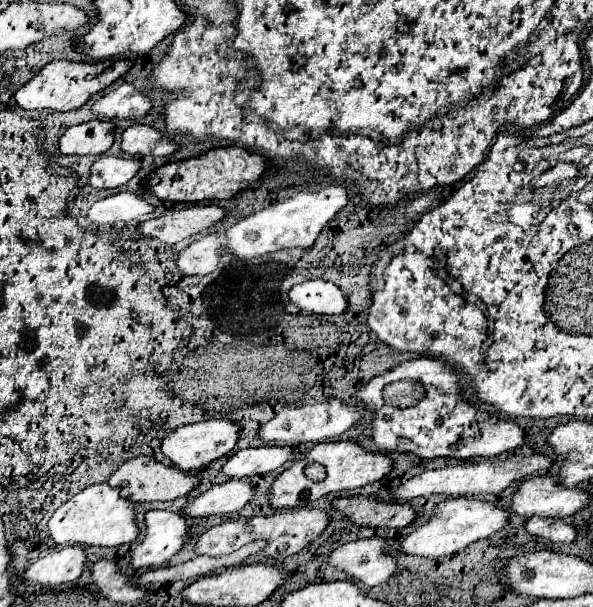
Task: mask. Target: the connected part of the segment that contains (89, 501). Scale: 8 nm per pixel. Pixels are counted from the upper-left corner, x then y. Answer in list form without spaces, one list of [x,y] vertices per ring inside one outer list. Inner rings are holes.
[[[107,483],[91,485],[77,493],[71,501],[63,503],[49,519],[49,535],[57,545],[97,545],[97,547],[117,547],[123,543],[133,543],[139,535],[135,523],[135,505],[119,493],[119,489]]]

